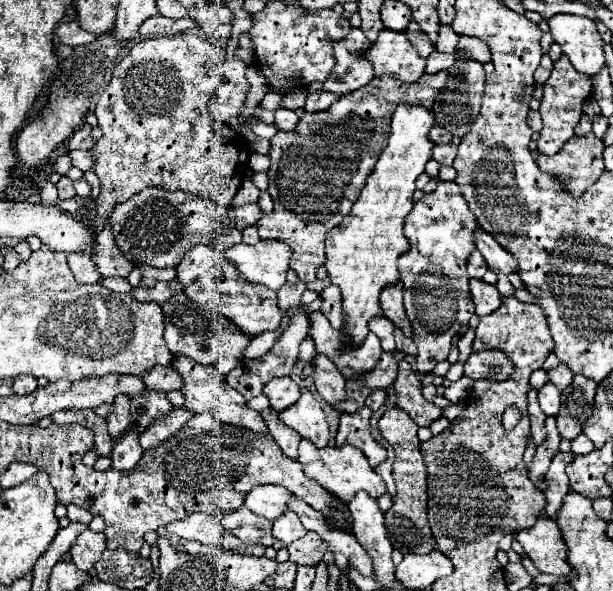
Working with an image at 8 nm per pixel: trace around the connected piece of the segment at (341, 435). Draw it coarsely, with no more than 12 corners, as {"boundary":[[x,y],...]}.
{"boundary":[[370,407],[342,413],[336,445],[362,449],[372,467],[386,449],[370,433]]}

